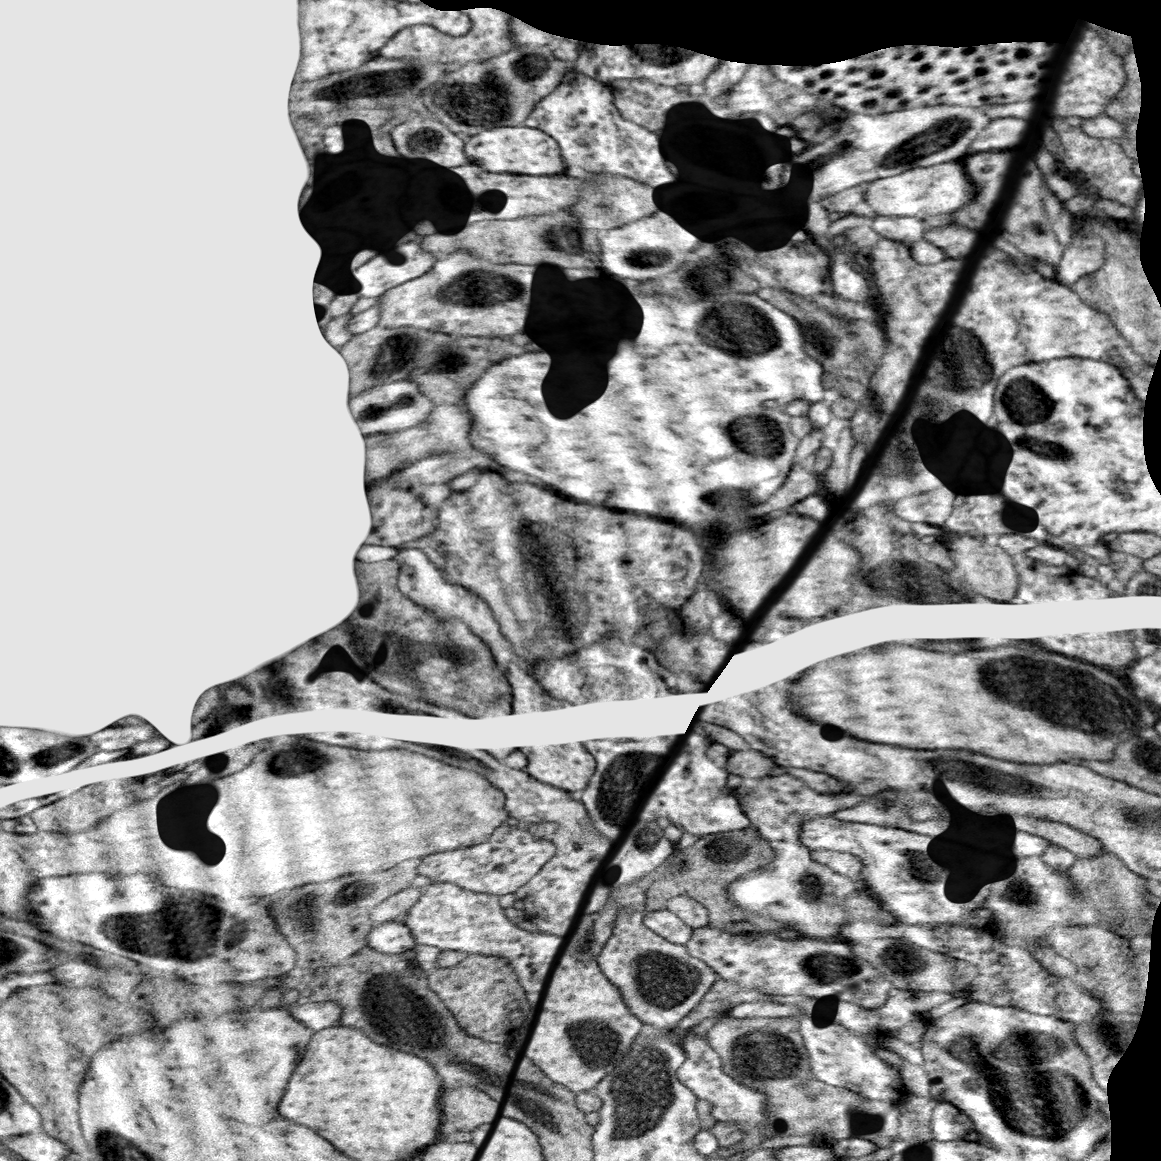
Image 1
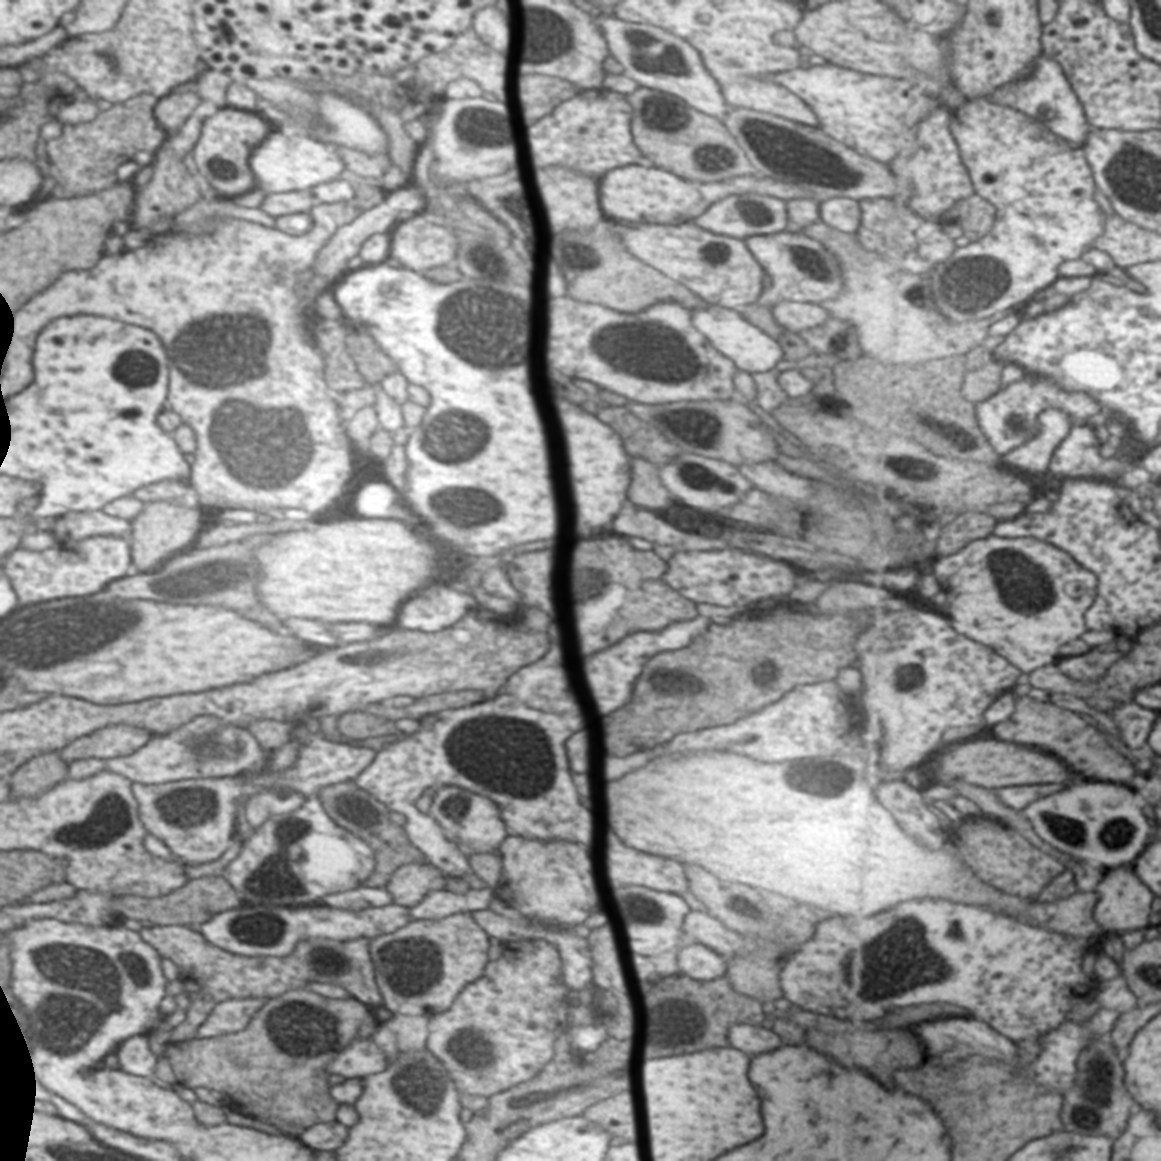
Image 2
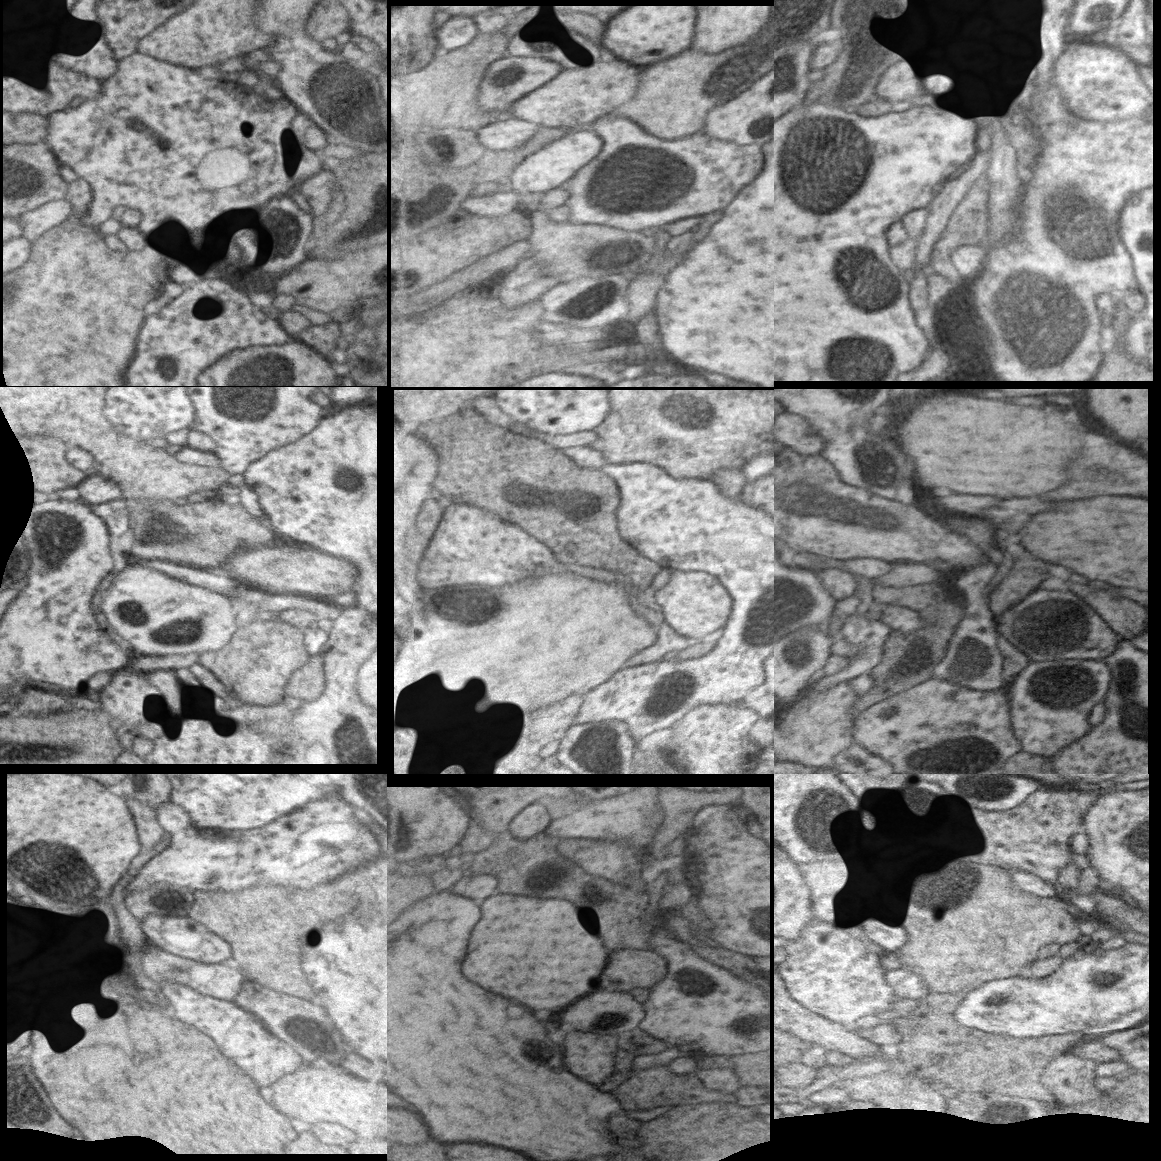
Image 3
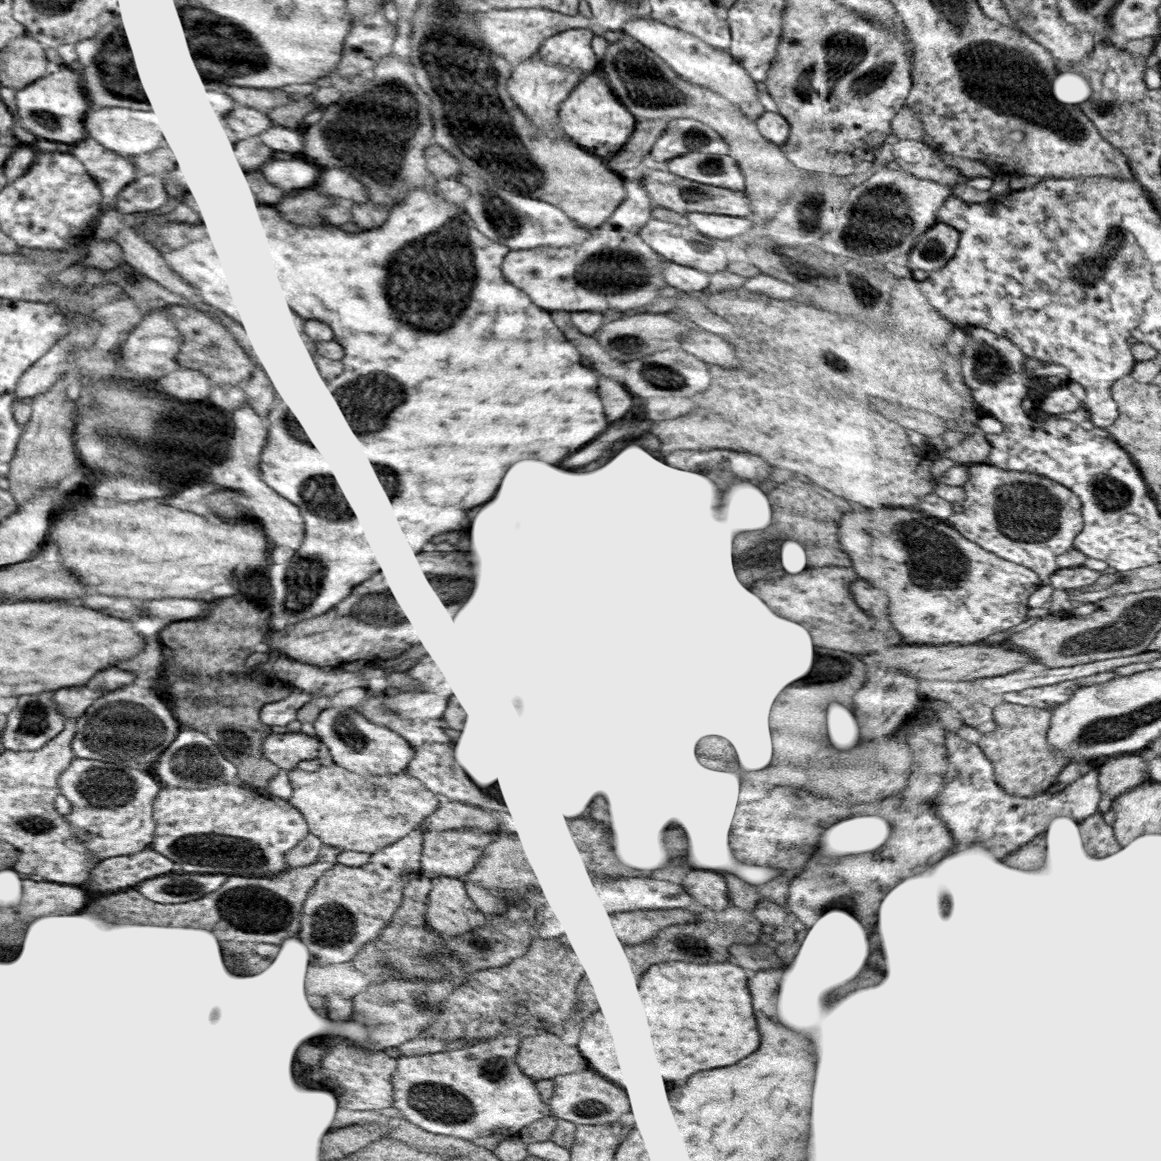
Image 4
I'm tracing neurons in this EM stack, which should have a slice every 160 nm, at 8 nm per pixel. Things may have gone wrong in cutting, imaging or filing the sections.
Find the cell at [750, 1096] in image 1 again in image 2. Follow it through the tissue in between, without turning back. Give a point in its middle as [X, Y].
[362, 1057]

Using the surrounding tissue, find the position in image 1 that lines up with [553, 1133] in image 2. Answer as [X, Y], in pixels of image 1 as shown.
[515, 1131]

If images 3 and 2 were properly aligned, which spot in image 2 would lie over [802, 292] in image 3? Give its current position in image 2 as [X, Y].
[516, 451]

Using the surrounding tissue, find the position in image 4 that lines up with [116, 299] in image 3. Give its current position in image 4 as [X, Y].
[1160, 435]

